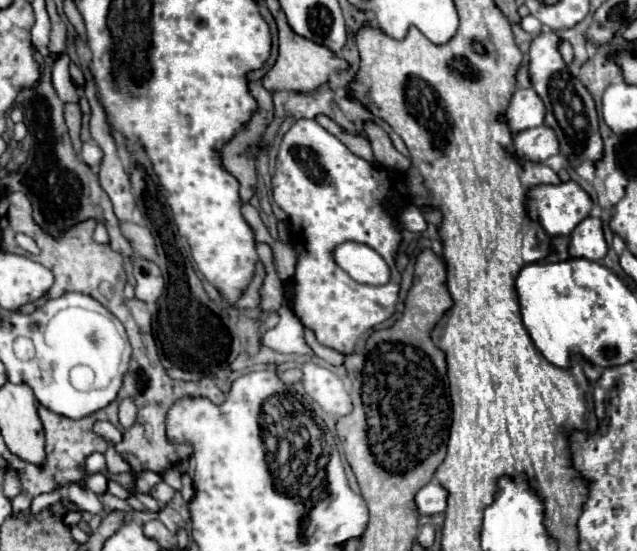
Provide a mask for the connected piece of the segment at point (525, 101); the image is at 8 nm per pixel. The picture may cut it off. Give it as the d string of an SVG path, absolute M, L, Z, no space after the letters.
M526 88L526 90L516 90L510 106L506 110L506 114L502 116L502 120L510 126L510 130L514 134L528 130L528 128L536 128L540 124L544 124L544 102L540 100L540 96L536 94L534 88Z

